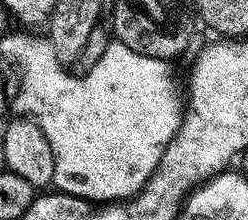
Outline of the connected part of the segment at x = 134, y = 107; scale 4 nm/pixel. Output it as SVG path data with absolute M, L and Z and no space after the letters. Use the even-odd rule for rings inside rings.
M112 40L104 56L90 70L79 73L79 78L66 74L65 65L50 70L54 59L46 58L46 54L38 54L38 62L30 58L30 74L23 78L38 78L38 86L54 90L54 94L46 94L44 101L38 102L32 117L48 136L48 144L52 144L57 189L93 203L99 199L109 204L133 198L160 164L167 144L182 123L184 106L180 94L178 98L171 63L132 52L117 40ZM98 182L107 187L98 190Z

